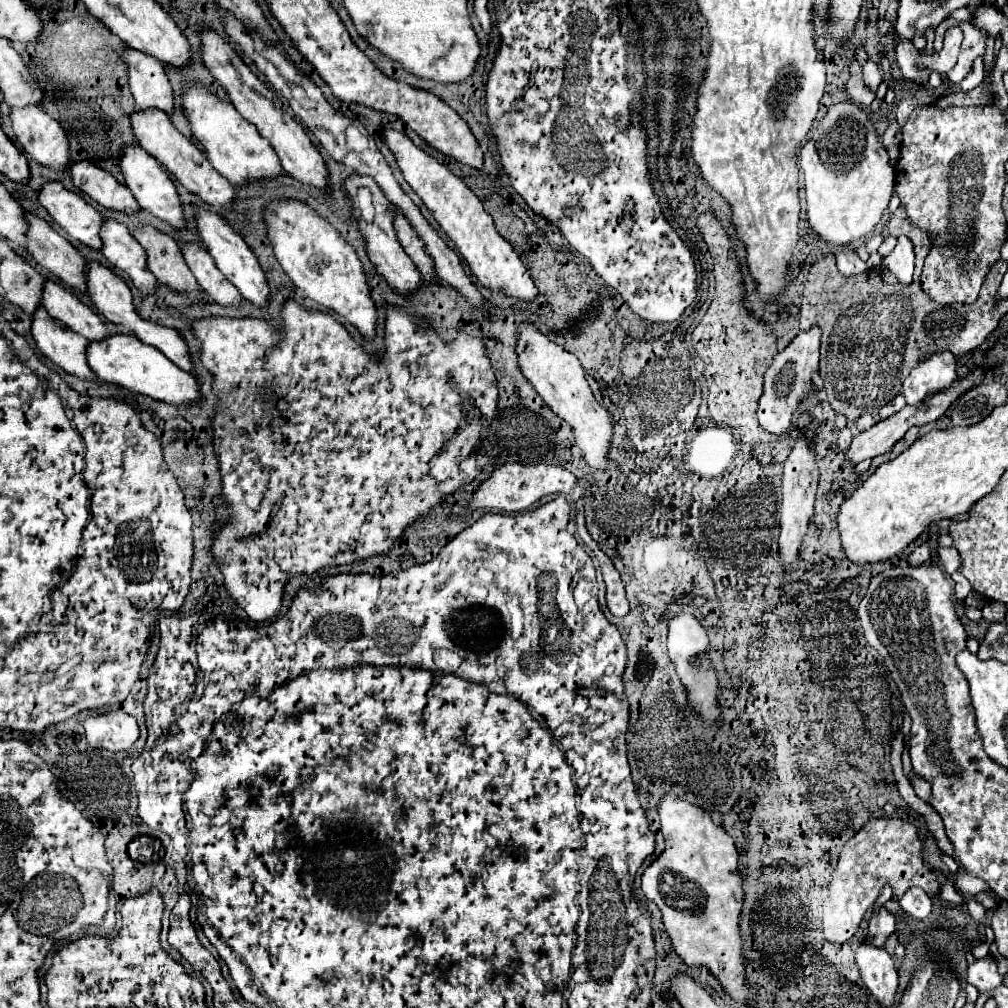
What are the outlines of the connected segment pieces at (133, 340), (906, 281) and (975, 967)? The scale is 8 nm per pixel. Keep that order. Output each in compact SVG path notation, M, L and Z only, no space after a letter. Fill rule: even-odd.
M115 333L115 335L107 335L99 341L89 341L85 355L87 355L87 363L89 363L91 371L95 371L95 375L99 379L127 387L135 393L155 397L155 399L161 399L167 403L177 403L177 405L193 403L199 397L197 383L187 371L173 365L171 359L167 359L163 353L159 353L159 349L155 349L147 343L141 343L135 335Z
M905 235L899 237L897 247L881 261L881 265L887 267L903 285L911 285L911 281L913 281L913 265L915 265L911 239L907 239Z
M991 957L979 959L973 965L969 965L967 983L975 985L983 993L1001 985L1001 975L999 975L999 971L995 971L995 963L991 961Z

